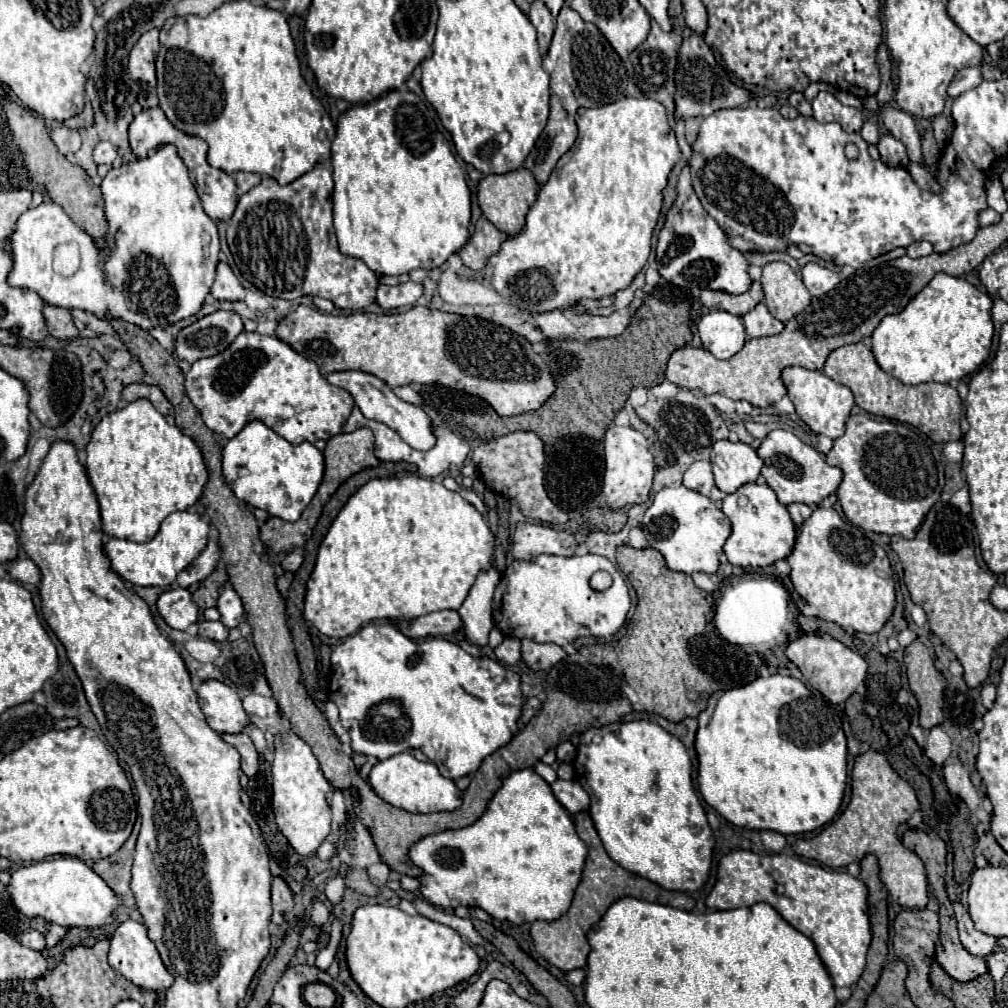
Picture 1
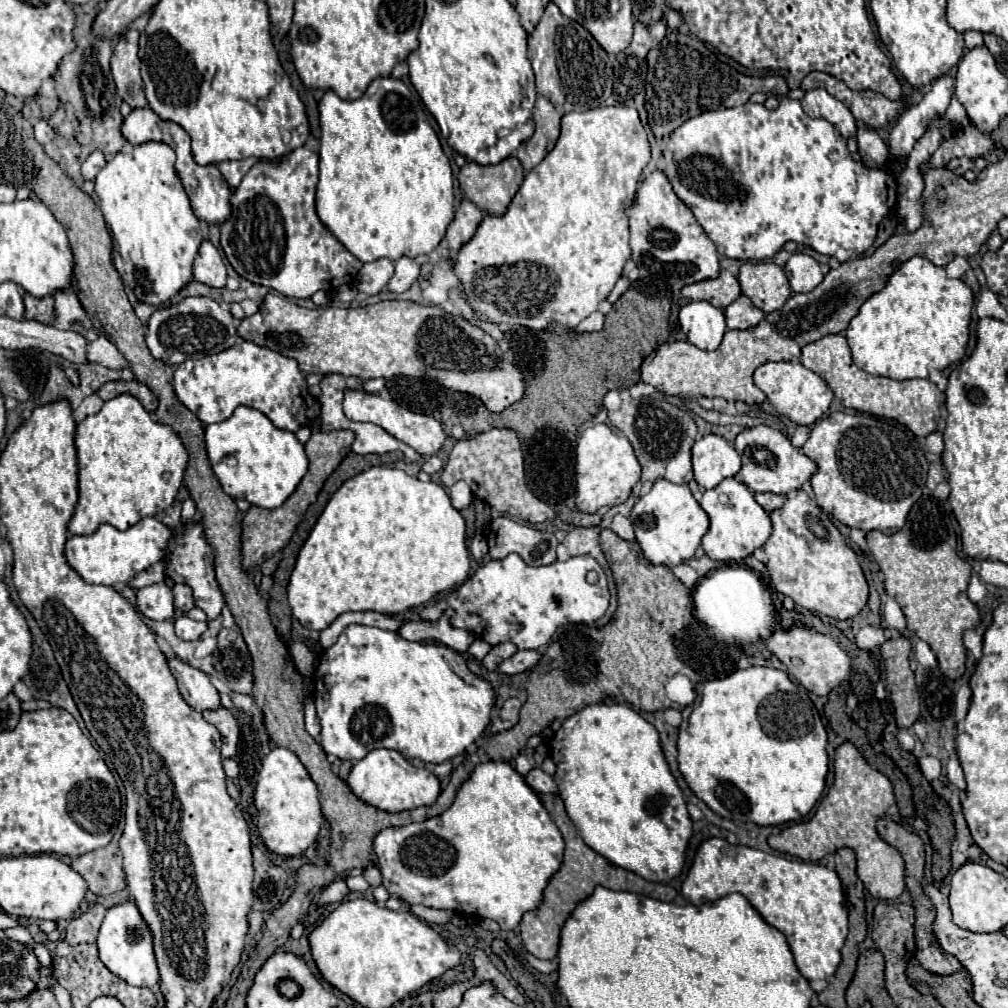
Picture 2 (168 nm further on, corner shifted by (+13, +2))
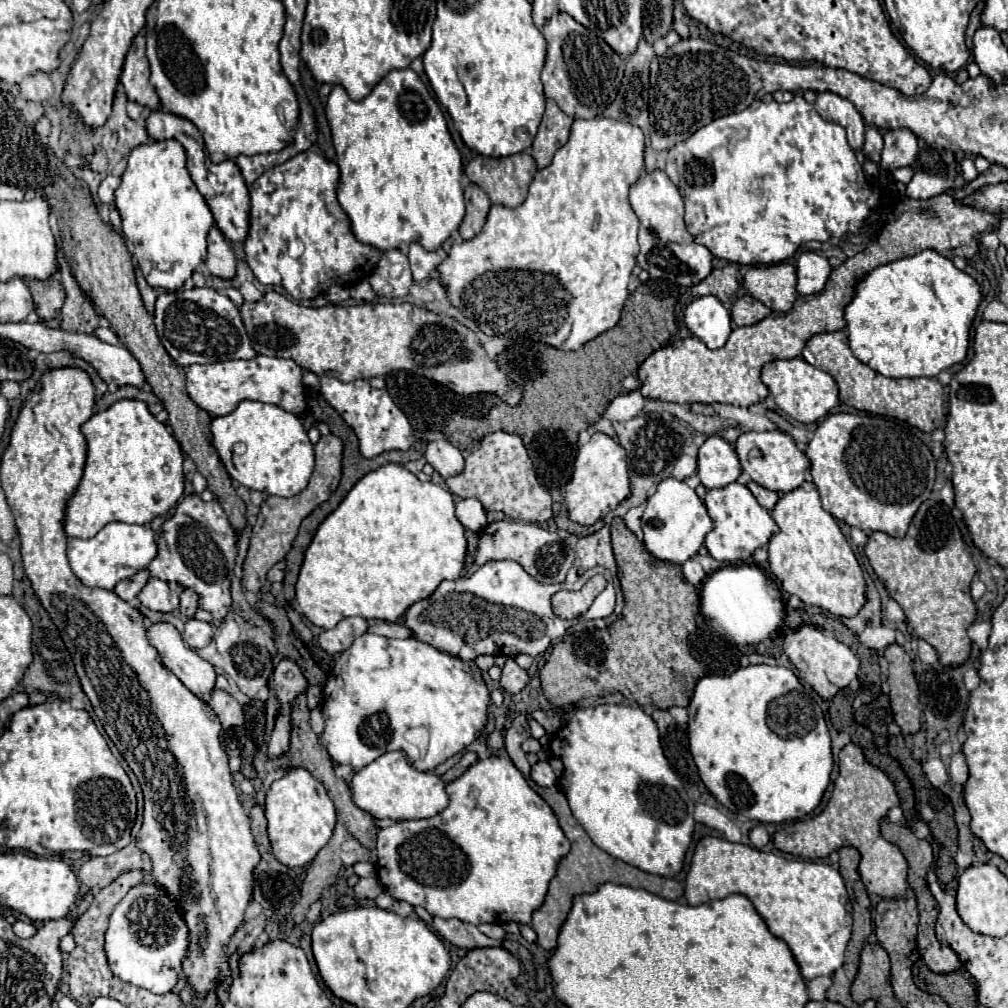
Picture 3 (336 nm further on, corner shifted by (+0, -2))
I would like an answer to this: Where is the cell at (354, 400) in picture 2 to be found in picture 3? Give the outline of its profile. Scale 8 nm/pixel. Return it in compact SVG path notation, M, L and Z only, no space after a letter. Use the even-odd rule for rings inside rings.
M425 431L423 437L429 441L427 451L425 451L425 459L429 465L433 465L433 469L443 477L455 477L459 473L463 473L463 465L465 459L461 455L461 451L457 447L453 447L443 433L437 431Z

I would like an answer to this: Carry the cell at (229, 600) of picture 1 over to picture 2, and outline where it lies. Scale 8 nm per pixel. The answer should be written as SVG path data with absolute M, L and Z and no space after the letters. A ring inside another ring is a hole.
M194 523L192 527L180 527L174 529L174 539L172 539L172 551L170 551L170 563L166 569L166 575L174 581L174 583L186 583L192 587L194 591L194 601L196 607L200 607L208 621L214 621L222 607L224 607L224 595L218 587L218 581L214 577L214 557L212 557L212 547L206 543L204 533L202 533L202 525Z

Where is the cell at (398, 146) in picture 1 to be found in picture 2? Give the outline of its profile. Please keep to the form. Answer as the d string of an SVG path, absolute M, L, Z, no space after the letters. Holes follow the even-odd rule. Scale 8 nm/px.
M380 77L370 83L366 93L356 99L356 101L344 101L340 99L334 91L326 91L326 95L320 101L320 127L322 127L322 137L320 137L320 183L316 191L316 211L320 221L330 229L330 233L362 263L378 261L382 257L390 261L398 261L400 257L418 257L418 255L428 255L432 253L442 237L446 235L448 225L454 219L454 191L452 191L452 169L450 161L444 155L438 135L428 123L426 107L422 99L418 97L416 91L410 91L400 79L394 77Z

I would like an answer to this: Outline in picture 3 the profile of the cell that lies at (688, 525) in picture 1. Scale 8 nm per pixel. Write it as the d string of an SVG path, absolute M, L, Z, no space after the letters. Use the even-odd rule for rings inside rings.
M663 479L655 493L647 499L647 509L641 517L641 529L643 529L643 543L647 551L653 557L659 557L661 561L671 563L685 563L691 559L699 547L705 541L705 535L711 531L711 517L707 515L707 509L703 501L697 497L697 493L679 479Z

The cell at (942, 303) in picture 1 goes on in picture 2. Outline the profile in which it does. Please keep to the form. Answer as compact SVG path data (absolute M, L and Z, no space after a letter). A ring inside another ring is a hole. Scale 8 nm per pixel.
M912 257L898 265L900 269L888 279L882 293L870 297L850 321L846 337L860 369L902 381L928 377L930 371L944 371L964 359L974 293L960 279L948 279L946 271L926 257Z

